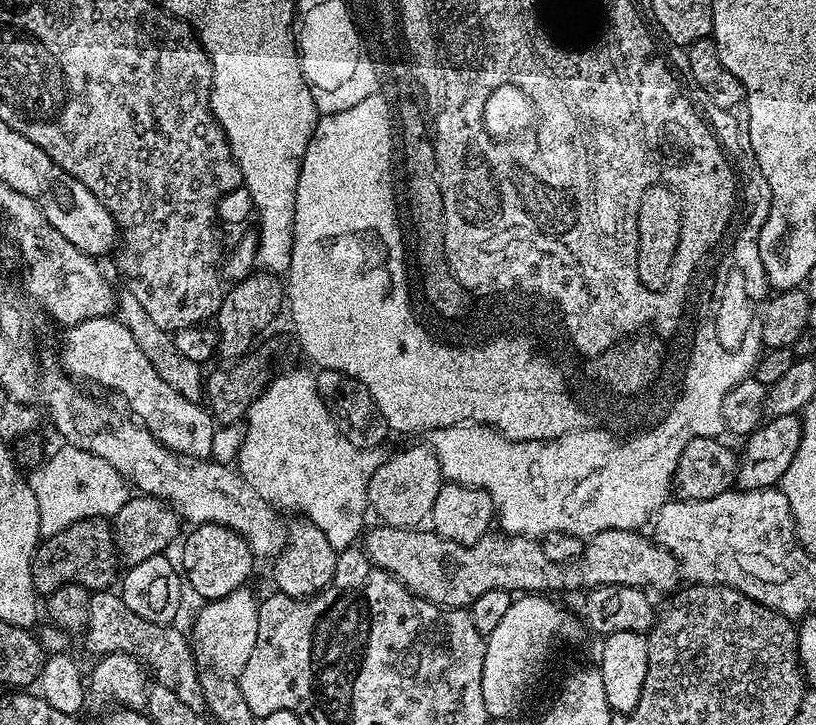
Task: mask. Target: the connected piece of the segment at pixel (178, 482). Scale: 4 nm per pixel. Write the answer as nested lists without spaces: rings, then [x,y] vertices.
[[[136,422],[128,428],[128,441],[124,448],[99,449],[98,454],[130,478],[135,487],[137,484],[141,493],[167,500],[187,523],[189,520],[189,525],[225,524],[240,533],[256,558],[275,558],[284,547],[286,528],[276,517],[277,509],[263,500],[235,467],[215,464],[212,458],[179,456],[157,442],[154,434]]]

